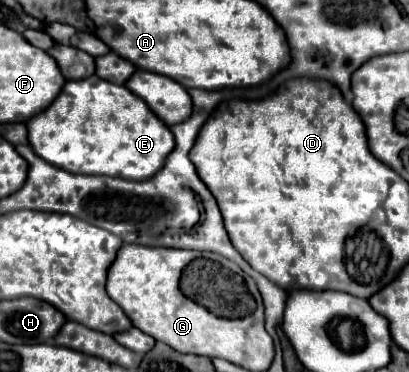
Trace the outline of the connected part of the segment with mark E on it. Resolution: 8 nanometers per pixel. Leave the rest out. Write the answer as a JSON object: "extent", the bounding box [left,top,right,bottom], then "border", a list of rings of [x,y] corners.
{"extent":[27,75,175,181],"border":[[[97,75],[79,81],[67,81],[57,99],[43,113],[37,113],[27,121],[27,133],[29,145],[33,147],[35,155],[63,171],[67,169],[71,173],[111,175],[131,181],[143,181],[155,175],[163,167],[165,155],[171,153],[171,147],[175,145],[169,127],[159,121],[159,117],[155,117],[155,113],[147,107],[147,103],[143,103],[143,99],[131,95],[127,87],[99,79]]]}

